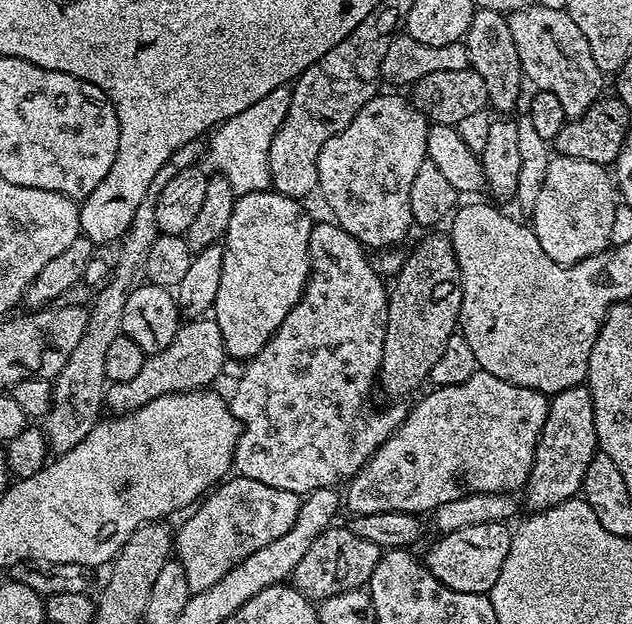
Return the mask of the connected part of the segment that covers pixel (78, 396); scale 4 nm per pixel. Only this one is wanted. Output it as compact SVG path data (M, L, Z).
M194 141L175 149L175 153L171 153L171 157L163 165L163 169L159 169L159 173L155 173L149 186L149 192L143 197L139 209L135 209L135 217L125 234L121 236L119 246L116 248L116 250L118 249L117 260L115 258L112 260L111 277L106 279L105 286L94 294L97 296L93 299L93 307L88 308L89 320L87 321L87 329L83 329L83 338L79 340L79 345L75 345L71 357L67 357L67 365L63 365L63 369L57 374L56 379L52 380L53 408L45 414L43 420L43 430L50 452L62 455L75 449L75 445L79 445L79 441L83 441L83 437L87 437L87 433L91 433L91 429L95 429L95 425L101 422L103 418L101 407L103 411L106 406L105 362L107 349L110 347L111 341L115 341L115 337L122 335L123 309L127 306L131 293L135 293L135 289L139 289L141 284L146 282L147 257L155 246L159 234L155 221L157 198L159 193L163 193L163 185L167 185L167 181L171 181L171 177L175 177L175 173L188 167L198 166L202 159L203 147L200 142Z

